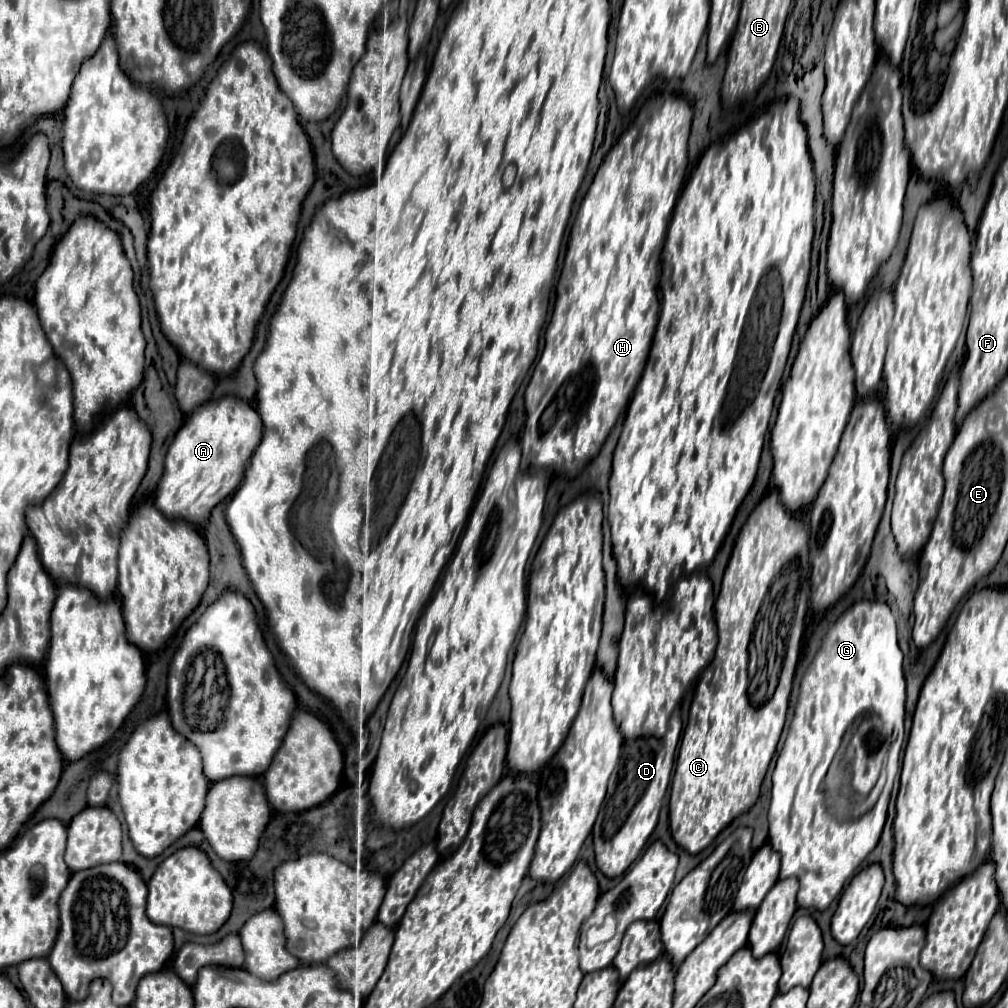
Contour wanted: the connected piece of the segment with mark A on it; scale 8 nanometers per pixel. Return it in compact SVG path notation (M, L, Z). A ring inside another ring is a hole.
M223 396L193 410L167 450L165 472L153 500L155 506L169 520L183 518L203 526L209 512L237 490L261 432L263 422L257 410L247 400L235 396Z

